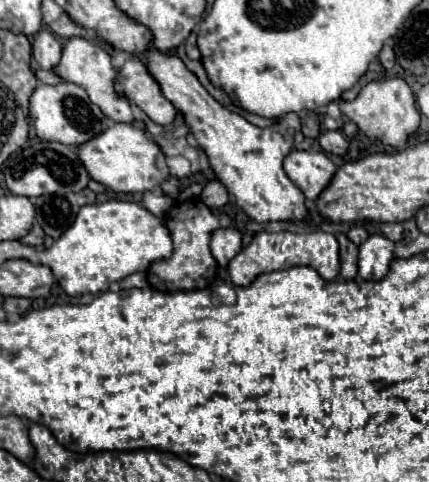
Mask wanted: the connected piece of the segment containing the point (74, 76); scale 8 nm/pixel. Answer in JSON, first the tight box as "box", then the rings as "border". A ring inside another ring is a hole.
{"box":[52,38,132,122],"border":[[[68,38],[64,48],[62,48],[62,58],[60,62],[52,68],[52,72],[66,80],[72,82],[80,88],[86,90],[88,98],[92,104],[100,106],[100,110],[114,122],[132,122],[132,106],[128,100],[118,98],[116,90],[114,90],[114,82],[116,82],[116,68],[110,62],[110,56],[104,52],[104,48],[94,46],[90,40],[84,38]]]}

